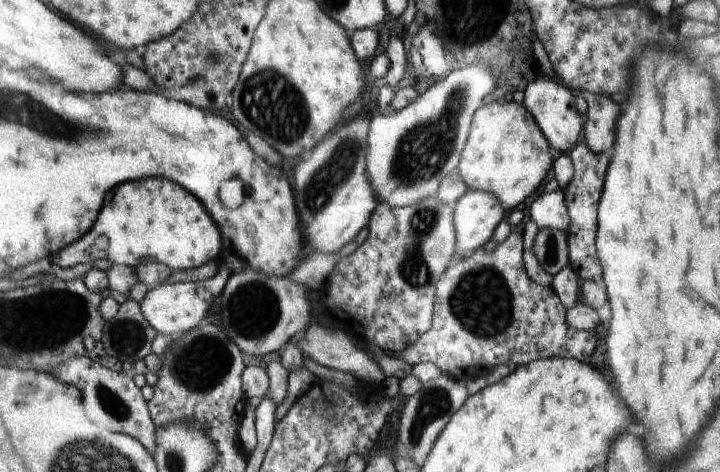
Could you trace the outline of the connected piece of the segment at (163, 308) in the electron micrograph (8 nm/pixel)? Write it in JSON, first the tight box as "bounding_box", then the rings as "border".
{"bounding_box":[141,265,229,337],"border":[[[219,265],[218,272],[212,278],[173,284],[161,283],[147,290],[141,303],[142,314],[158,334],[180,337],[205,322],[209,304],[215,296],[221,294],[229,276],[228,268]]]}

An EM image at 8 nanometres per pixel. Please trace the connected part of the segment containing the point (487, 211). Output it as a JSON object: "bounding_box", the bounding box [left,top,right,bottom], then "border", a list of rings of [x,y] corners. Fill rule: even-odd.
{"bounding_box":[453,189,505,258],"border":[[[469,189],[453,204],[453,225],[455,226],[457,258],[471,254],[478,247],[485,245],[493,238],[493,232],[498,223],[504,218],[505,208],[495,197],[486,191]]]}

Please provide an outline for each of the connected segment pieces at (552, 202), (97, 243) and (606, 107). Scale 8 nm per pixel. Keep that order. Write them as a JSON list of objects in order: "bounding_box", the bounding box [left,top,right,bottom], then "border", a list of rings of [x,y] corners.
[{"bounding_box":[530,190,570,232],"border":[[[558,190],[538,196],[530,206],[531,219],[539,229],[556,229],[566,232],[570,217],[563,191]]]},{"bounding_box":[51,177,221,271],"border":[[[150,177],[118,186],[112,194],[110,204],[102,208],[94,224],[81,240],[71,242],[71,245],[63,246],[63,249],[54,253],[51,263],[62,268],[72,268],[78,266],[78,263],[86,264],[106,259],[113,264],[134,268],[141,264],[160,263],[177,271],[200,268],[202,264],[216,261],[218,253],[221,252],[221,234],[202,203],[190,191],[165,178]]]},{"bounding_box":[580,90,618,159],"border":[[[585,90],[580,94],[588,105],[584,144],[590,152],[611,159],[614,152],[614,120],[618,118],[618,106],[610,97]]]}]

